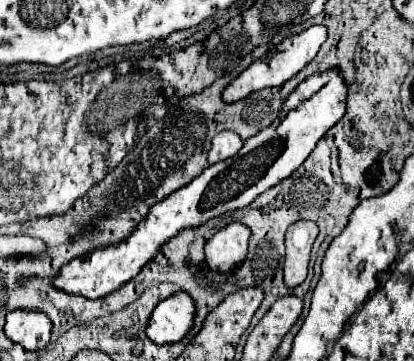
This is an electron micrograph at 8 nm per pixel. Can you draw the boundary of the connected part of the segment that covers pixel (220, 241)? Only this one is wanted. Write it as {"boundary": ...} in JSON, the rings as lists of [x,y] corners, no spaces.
{"boundary":[[[230,223],[206,243],[206,265],[216,273],[230,273],[248,253],[250,229],[242,223]]]}

